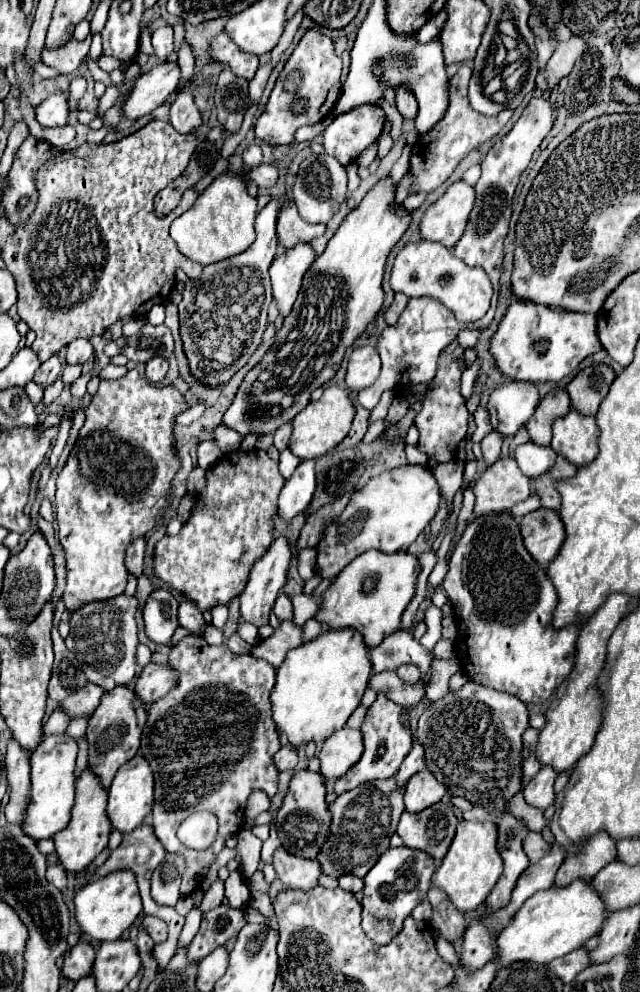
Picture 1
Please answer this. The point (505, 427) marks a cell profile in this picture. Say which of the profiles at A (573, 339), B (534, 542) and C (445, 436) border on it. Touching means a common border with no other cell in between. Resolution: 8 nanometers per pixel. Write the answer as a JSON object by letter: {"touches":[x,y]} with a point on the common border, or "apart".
{"A":{"touches":[521,381]},"B":"apart","C":"apart"}

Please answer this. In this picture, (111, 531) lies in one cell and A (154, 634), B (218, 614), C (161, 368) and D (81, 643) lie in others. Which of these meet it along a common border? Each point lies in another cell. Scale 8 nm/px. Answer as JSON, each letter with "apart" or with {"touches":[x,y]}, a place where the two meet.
{"A":"apart","B":"apart","C":{"touches":[150,381]},"D":{"touches":[101,600]}}

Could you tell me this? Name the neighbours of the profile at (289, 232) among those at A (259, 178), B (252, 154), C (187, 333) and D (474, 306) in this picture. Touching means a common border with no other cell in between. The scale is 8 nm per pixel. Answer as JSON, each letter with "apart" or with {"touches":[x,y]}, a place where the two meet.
{"A":"apart","B":"apart","C":{"touches":[275,225]},"D":"apart"}

